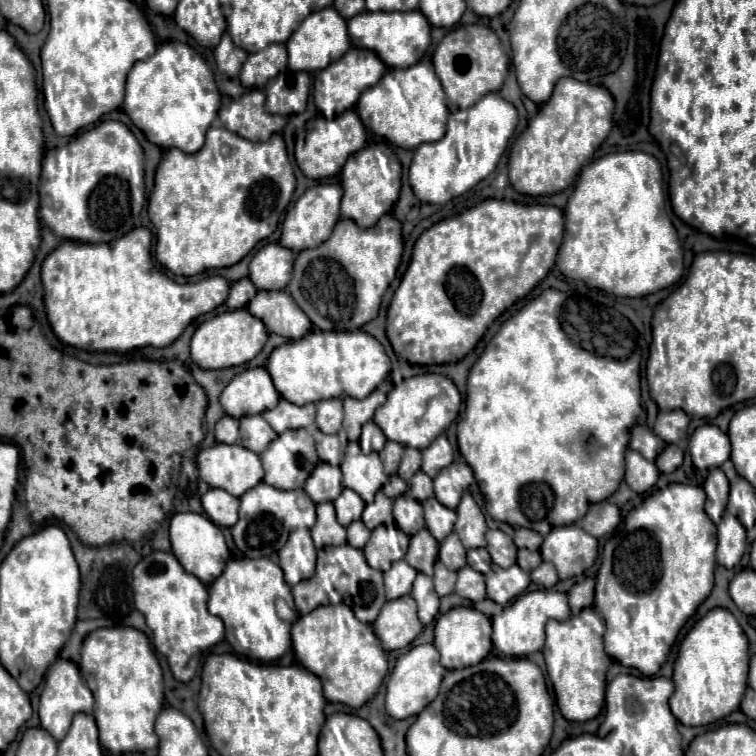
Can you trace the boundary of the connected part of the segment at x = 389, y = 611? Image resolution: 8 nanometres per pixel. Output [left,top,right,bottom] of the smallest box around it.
[372,596,424,650]

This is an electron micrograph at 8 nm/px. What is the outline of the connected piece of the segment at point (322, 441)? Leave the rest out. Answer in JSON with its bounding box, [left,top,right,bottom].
[312,430,342,466]

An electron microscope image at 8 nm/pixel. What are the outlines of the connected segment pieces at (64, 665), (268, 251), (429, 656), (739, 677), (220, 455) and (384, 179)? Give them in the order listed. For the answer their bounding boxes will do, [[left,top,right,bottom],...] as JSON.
[[38,658,94,740],[250,244,294,290],[386,644,446,718],[670,608,748,726],[198,444,262,498],[342,144,402,228]]

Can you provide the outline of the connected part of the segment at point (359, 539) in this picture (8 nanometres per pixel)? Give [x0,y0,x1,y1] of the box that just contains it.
[346,520,370,548]

